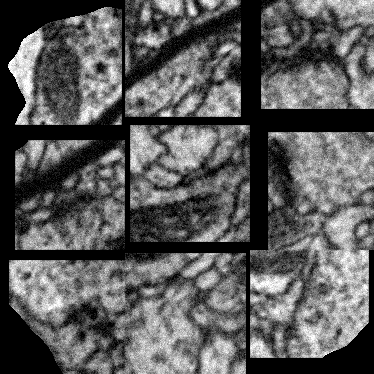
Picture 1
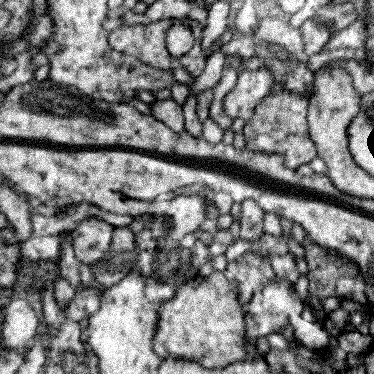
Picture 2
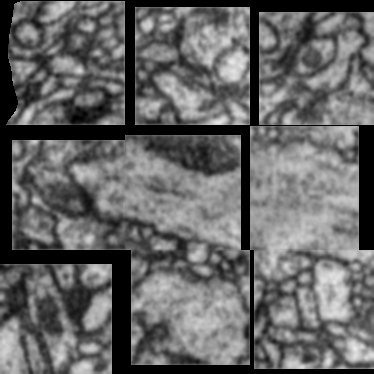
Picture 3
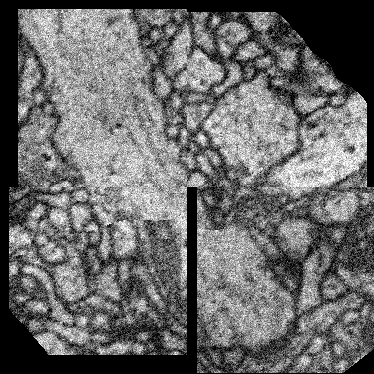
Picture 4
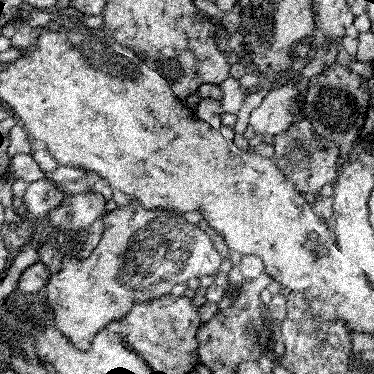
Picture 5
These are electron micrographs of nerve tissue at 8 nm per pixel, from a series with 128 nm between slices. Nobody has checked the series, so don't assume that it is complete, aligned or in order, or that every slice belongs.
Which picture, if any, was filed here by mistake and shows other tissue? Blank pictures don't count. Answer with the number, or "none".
1

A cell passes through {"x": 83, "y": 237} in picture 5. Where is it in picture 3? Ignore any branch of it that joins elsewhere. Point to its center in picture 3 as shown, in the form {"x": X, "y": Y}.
{"x": 125, "y": 237}

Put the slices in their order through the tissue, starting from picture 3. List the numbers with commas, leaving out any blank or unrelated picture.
3, 4, 2, 5

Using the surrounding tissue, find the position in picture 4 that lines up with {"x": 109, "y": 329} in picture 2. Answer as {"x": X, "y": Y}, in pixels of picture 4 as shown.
{"x": 309, "y": 185}

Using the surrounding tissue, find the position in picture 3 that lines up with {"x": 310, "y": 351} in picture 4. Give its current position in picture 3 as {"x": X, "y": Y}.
{"x": 20, "y": 214}

